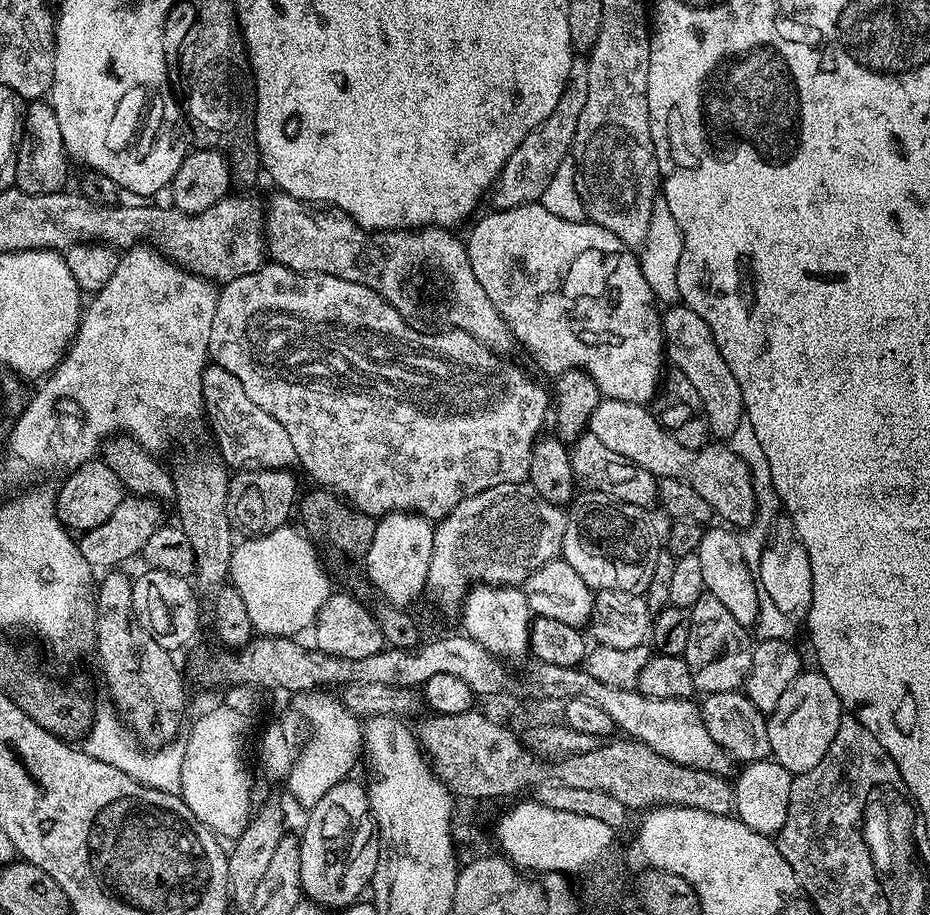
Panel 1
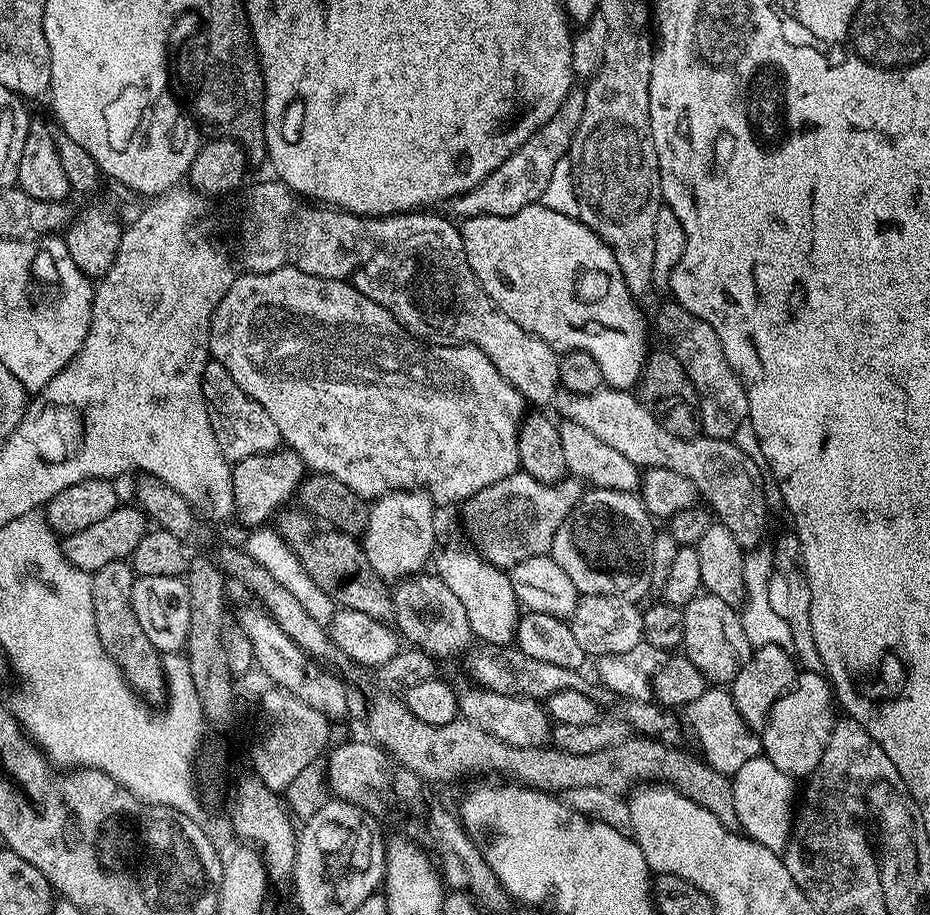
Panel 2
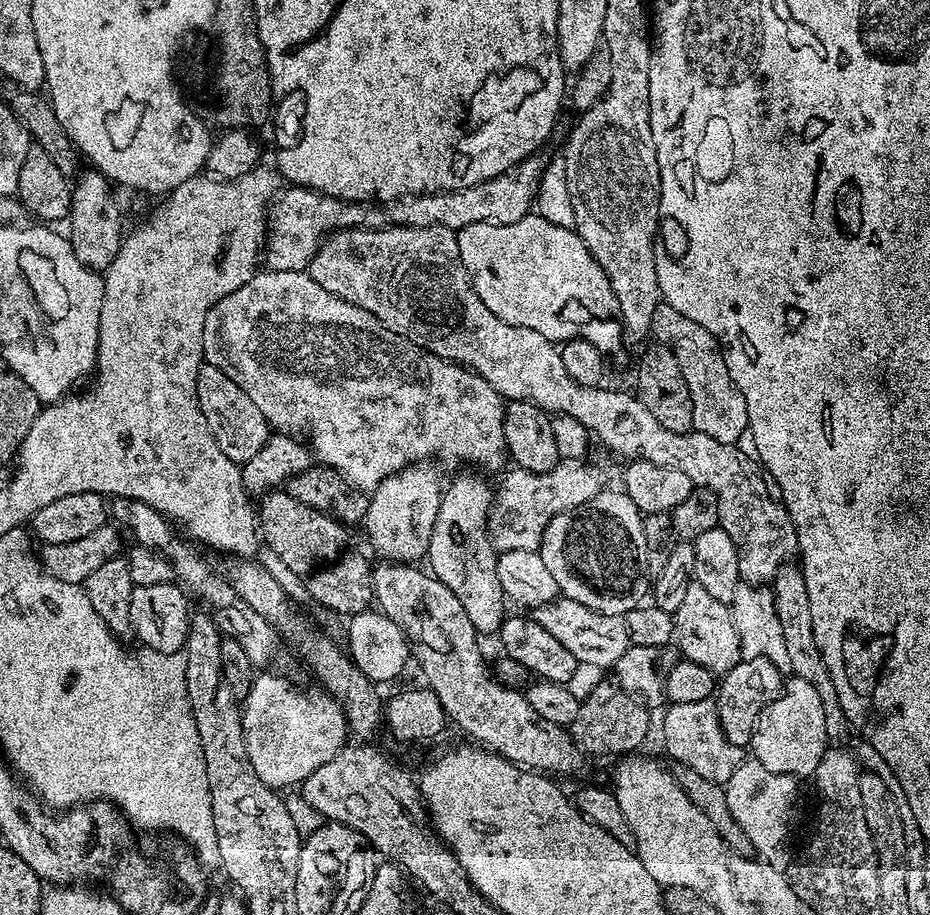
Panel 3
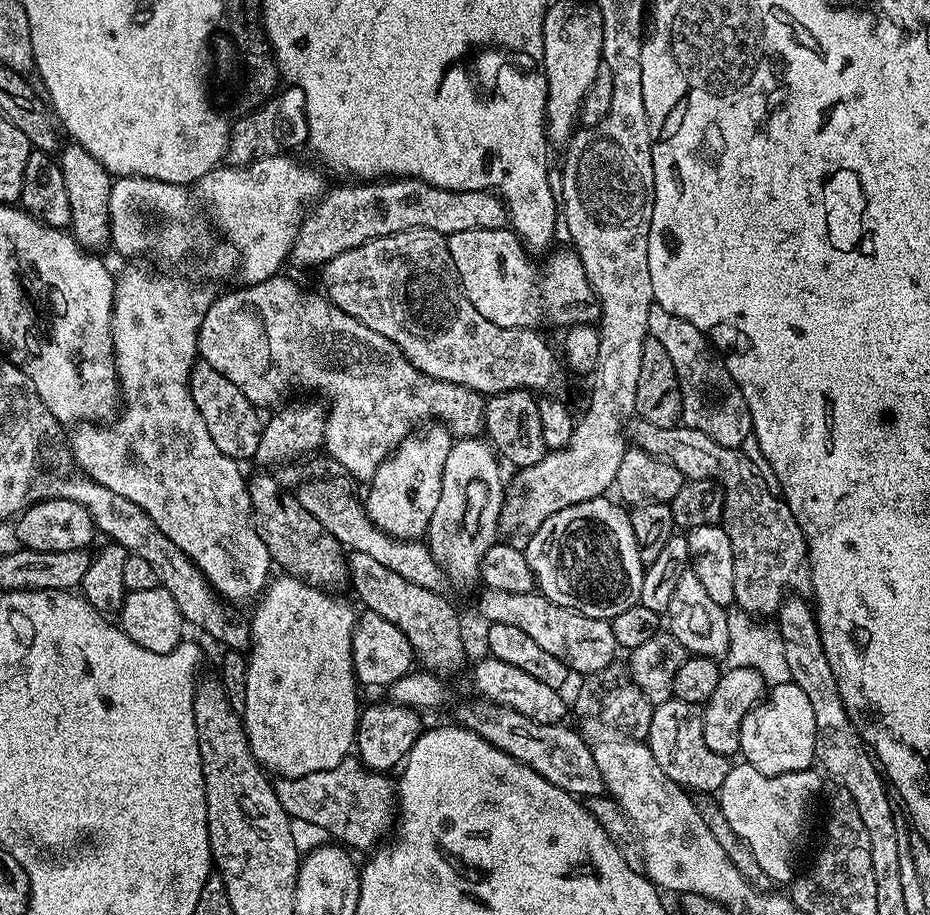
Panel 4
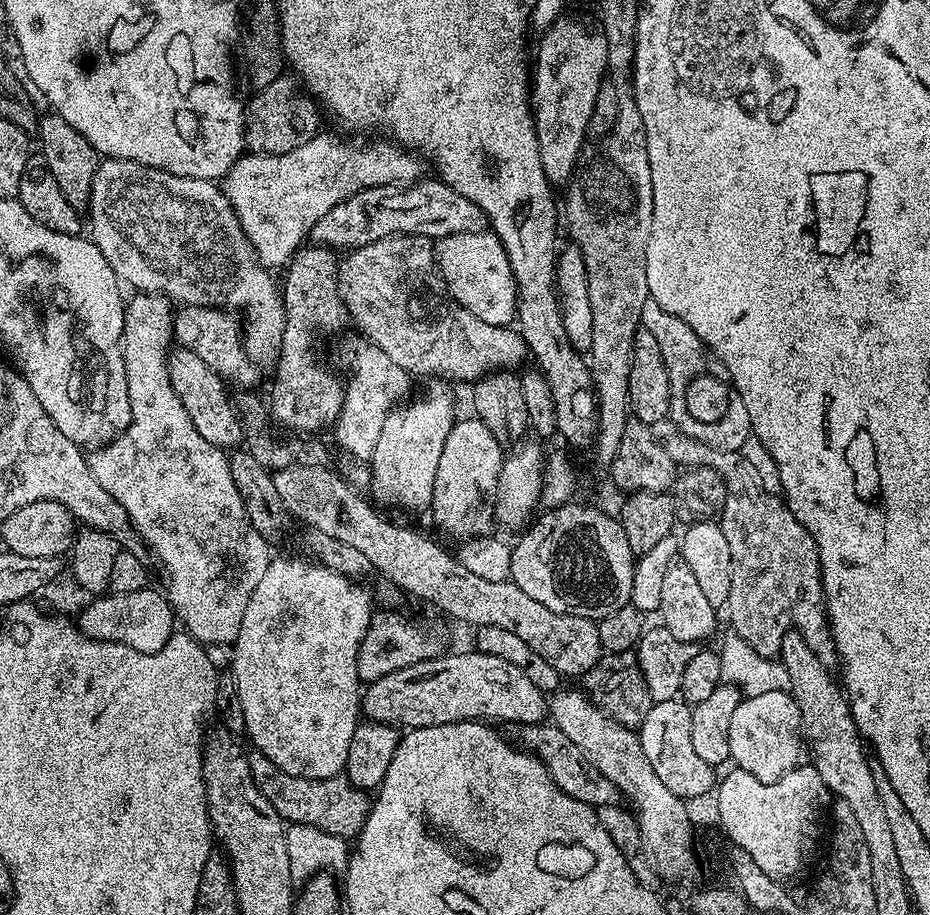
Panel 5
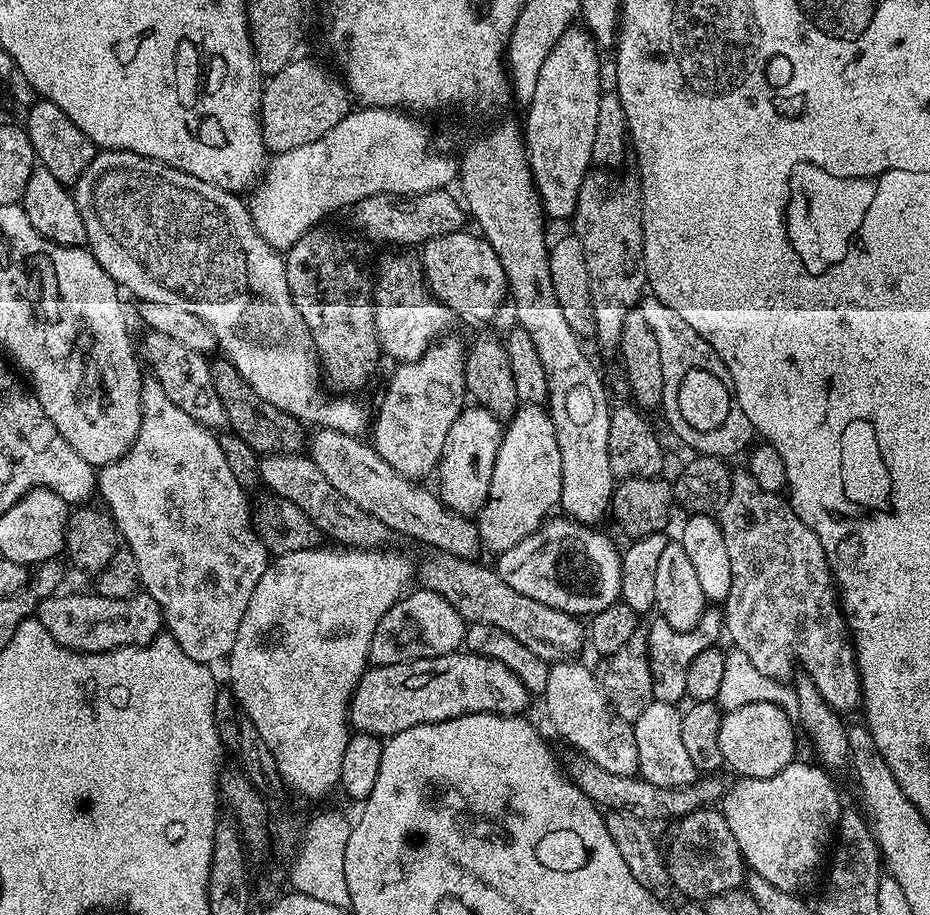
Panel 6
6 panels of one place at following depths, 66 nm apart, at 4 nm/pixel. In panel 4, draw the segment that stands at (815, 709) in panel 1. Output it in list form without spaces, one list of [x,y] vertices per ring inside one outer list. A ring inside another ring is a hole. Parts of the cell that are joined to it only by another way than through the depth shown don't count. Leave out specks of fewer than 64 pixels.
[[[774,684],[740,723],[740,751],[743,763],[767,776],[781,776],[812,768],[816,760],[816,727],[810,698],[794,684]]]

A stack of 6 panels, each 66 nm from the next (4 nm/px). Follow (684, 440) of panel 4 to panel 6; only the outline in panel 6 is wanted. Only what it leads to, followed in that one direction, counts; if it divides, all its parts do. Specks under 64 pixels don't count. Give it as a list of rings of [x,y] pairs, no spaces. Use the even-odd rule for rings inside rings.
[[[746,470],[732,473],[730,498],[718,513],[718,523],[726,538],[726,550],[730,554],[730,594],[722,602],[724,624],[733,640],[735,651],[746,654],[760,675],[777,682],[787,681],[796,660],[800,660],[803,675],[812,679],[814,686],[830,707],[847,714],[861,707],[860,671],[856,665],[856,649],[848,631],[838,589],[832,579],[832,571],[824,553],[822,542],[794,514],[792,505],[783,495],[762,490],[758,482]]]

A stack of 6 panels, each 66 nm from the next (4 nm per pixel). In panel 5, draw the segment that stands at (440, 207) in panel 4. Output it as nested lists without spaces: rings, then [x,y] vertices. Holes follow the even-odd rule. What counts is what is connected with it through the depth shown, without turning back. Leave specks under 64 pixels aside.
[[[421,178],[415,182],[407,184],[383,184],[362,190],[334,206],[334,210],[329,210],[323,218],[318,218],[318,222],[312,228],[310,237],[311,243],[316,246],[323,246],[333,250],[351,250],[361,248],[370,242],[378,242],[382,238],[391,236],[426,236],[429,238],[439,238],[465,232],[474,234],[482,232],[488,228],[488,215],[480,209],[474,202],[462,198],[458,190],[454,190],[449,184],[444,183],[439,178]]]

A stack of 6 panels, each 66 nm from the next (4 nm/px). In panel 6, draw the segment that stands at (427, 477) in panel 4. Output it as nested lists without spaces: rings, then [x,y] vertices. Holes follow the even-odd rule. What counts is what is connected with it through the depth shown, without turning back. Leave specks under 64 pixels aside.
[[[452,334],[437,339],[425,350],[422,358],[410,360],[399,365],[400,368],[388,380],[388,389],[384,392],[384,401],[380,404],[380,414],[374,418],[374,432],[376,452],[396,472],[400,472],[408,480],[423,481],[423,476],[428,476],[437,471],[440,455],[448,435],[456,419],[466,407],[466,391],[464,380],[466,344],[455,340]]]

